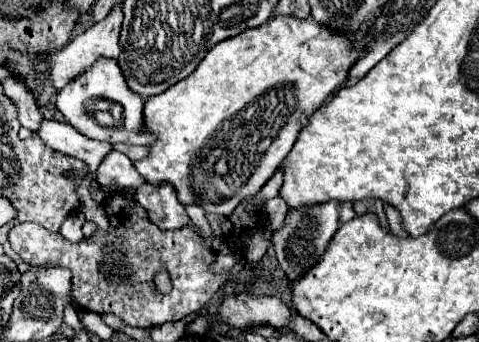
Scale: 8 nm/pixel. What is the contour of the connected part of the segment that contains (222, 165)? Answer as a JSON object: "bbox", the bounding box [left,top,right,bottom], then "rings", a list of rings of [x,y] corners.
{"bbox":[135,17,367,215],"rings":[[[273,17],[269,19],[265,25],[257,27],[257,29],[247,29],[223,43],[217,43],[207,55],[205,59],[199,63],[199,67],[183,81],[175,83],[173,87],[169,87],[165,93],[157,95],[157,97],[149,97],[145,103],[145,111],[143,111],[143,131],[155,135],[155,143],[149,147],[149,155],[141,161],[135,161],[135,169],[141,173],[141,177],[149,183],[149,185],[161,185],[161,183],[171,183],[177,191],[177,199],[183,205],[199,205],[203,207],[205,213],[217,213],[217,215],[231,215],[231,211],[241,203],[241,199],[255,195],[265,183],[267,179],[277,171],[277,167],[283,163],[283,159],[287,157],[287,153],[291,151],[299,131],[307,125],[307,117],[311,113],[317,111],[317,107],[321,107],[327,99],[329,93],[333,93],[345,79],[347,73],[351,69],[351,65],[363,55],[363,45],[367,43],[367,39],[353,43],[349,37],[345,35],[337,35],[331,33],[329,29],[325,29],[323,25],[315,23],[311,17],[309,19],[295,19],[295,17]]]}

